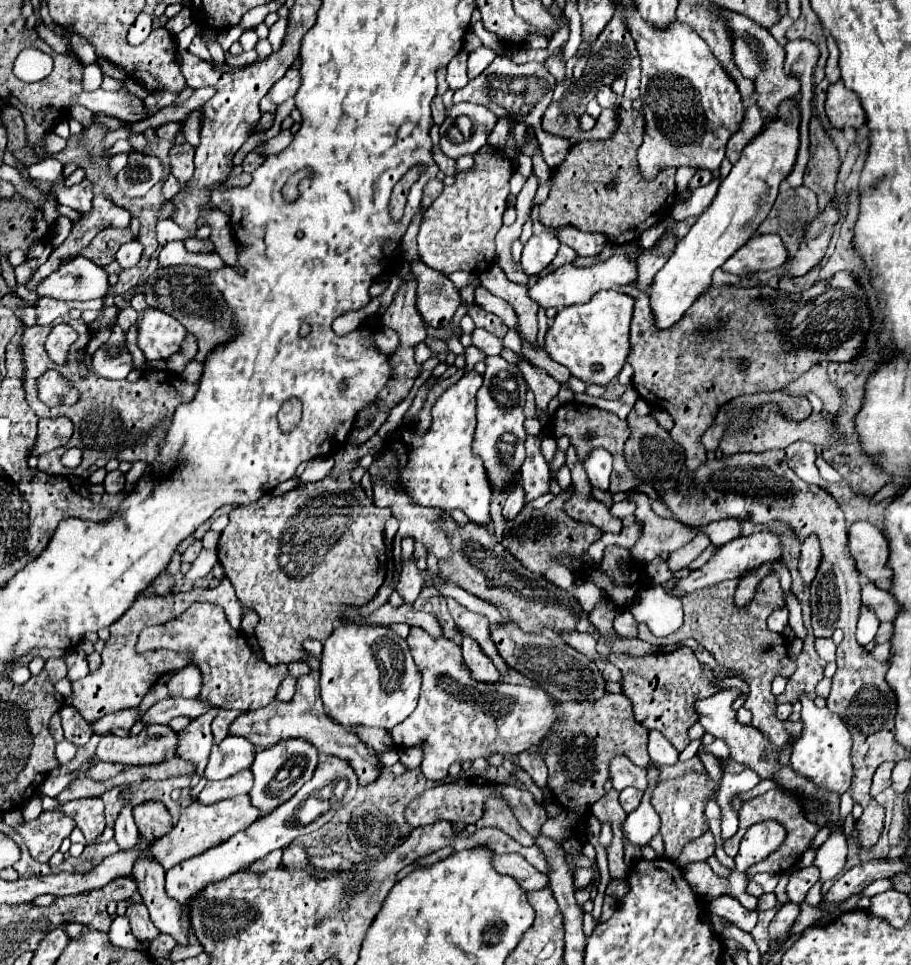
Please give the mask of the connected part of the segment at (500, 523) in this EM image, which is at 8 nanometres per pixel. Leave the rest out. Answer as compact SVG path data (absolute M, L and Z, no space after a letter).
M520 473L512 478L508 487L502 489L492 499L490 504L490 517L493 521L493 529L497 529L497 541L513 555L517 557L517 561L521 561L521 565L525 565L525 569L533 571L535 575L541 575L547 567L555 565L553 563L553 555L555 553L567 553L567 555L581 555L585 553L585 549L591 545L589 541L597 541L601 537L601 529L587 525L587 523L577 523L571 517L565 515L563 511L563 503L571 497L571 489L561 491L549 505L545 505L543 509L535 509L535 515L531 513L521 513L517 515L513 521L505 519L502 515L504 503L511 490L520 483Z

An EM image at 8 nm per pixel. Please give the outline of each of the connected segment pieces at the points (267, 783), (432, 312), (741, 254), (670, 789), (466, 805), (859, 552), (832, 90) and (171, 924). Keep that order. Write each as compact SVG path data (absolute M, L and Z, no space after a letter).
M303 739L279 741L271 749L259 751L251 765L255 785L249 791L249 799L253 801L253 807L259 809L261 817L269 815L273 809L277 809L279 805L289 801L313 777L315 767L317 767L317 749Z
M413 261L413 273L419 283L417 309L425 325L447 325L461 303L457 287L447 279L447 275L429 269L427 265L423 265L423 261Z
M753 235L741 249L737 249L725 263L723 271L733 275L751 275L783 265L787 249L779 235Z
M687 773L683 777L659 781L651 793L651 805L661 817L661 837L665 841L665 855L667 859L677 859L681 849L709 831L709 823L705 817L705 805L715 797L717 783L707 773Z
M461 777L457 781L445 781L439 783L431 789L427 789L421 797L417 797L409 807L407 807L407 821L415 827L419 825L429 825L437 821L449 821L449 823L477 823L483 817L485 811L485 801L491 795L491 785L497 789L495 783L489 783L485 777Z
M867 521L853 523L849 531L849 549L865 579L879 581L893 577L893 571L887 565L889 541L875 525Z
M843 81L831 83L827 91L827 101L825 101L825 111L833 127L843 129L843 127L855 127L859 129L867 117L865 109L861 107L861 101L857 93L849 91Z
M141 859L135 863L133 879L137 881L137 891L149 909L153 925L161 933L171 935L177 945L191 945L189 929L181 923L181 903L165 893L165 869L153 859Z

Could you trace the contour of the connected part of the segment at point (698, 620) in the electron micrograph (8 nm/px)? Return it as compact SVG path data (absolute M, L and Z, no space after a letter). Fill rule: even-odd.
M769 575L761 581L761 585L757 587L755 599L745 607L745 609L737 609L733 605L733 595L737 589L739 579L733 581L721 581L717 585L687 593L681 597L683 603L683 611L685 611L685 621L683 625L671 633L669 637L653 637L653 633L647 629L647 625L639 625L639 633L637 637L659 647L659 645L671 645L683 639L697 639L701 645L705 645L705 649L725 667L729 667L731 671L735 671L739 677L745 679L745 683L749 685L751 693L749 699L745 699L745 709L749 709L753 713L753 721L751 725L757 727L773 745L777 747L785 747L787 743L793 745L797 741L797 737L801 737L801 721L799 723L787 723L787 721L779 721L775 717L775 707L777 701L771 693L771 681L775 675L783 675L789 677L795 671L795 661L789 659L787 655L787 641L783 635L773 633L767 629L767 617L775 611L785 607L785 597L779 585L779 577L777 575Z

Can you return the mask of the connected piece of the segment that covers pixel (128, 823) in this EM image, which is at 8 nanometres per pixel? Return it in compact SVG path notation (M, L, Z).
M125 807L119 817L117 817L117 823L115 823L115 841L119 845L119 849L133 849L139 841L137 837L137 827L133 823L133 815L131 815L131 807Z

